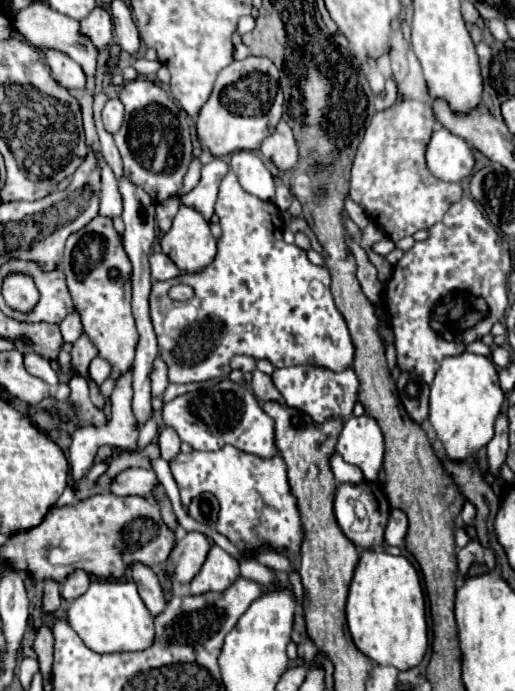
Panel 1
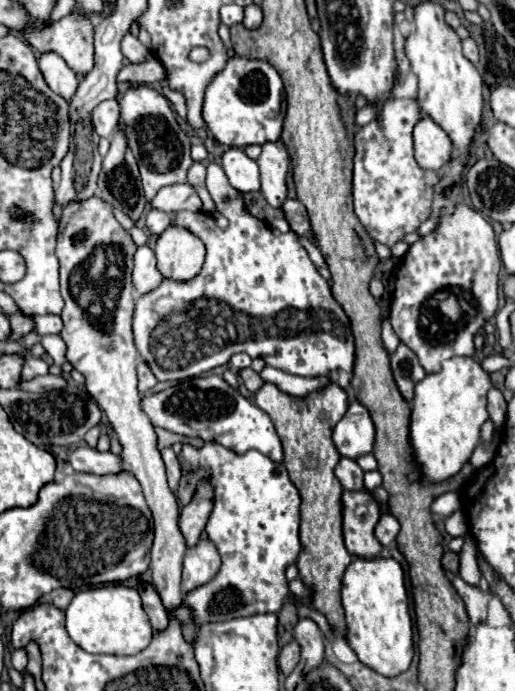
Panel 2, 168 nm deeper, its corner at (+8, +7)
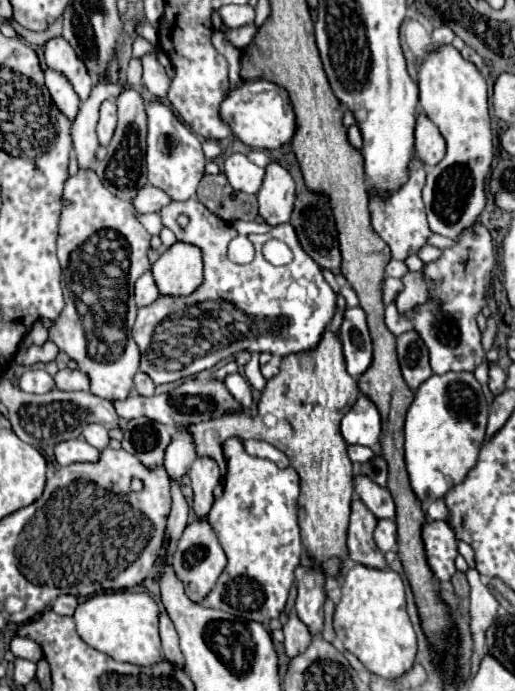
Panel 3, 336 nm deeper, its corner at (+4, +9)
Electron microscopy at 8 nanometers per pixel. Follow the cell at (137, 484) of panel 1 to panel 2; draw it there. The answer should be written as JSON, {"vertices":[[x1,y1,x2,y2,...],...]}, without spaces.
{"vertices":[[76,447,74,451,68,453,68,465,74,471,82,473,94,473,94,475,108,475,108,473,118,473,122,471,122,459,120,455,100,453,98,449,92,447]]}

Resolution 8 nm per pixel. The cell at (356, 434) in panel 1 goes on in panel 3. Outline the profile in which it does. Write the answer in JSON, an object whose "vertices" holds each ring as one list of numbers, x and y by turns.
{"vertices":[[360,393,354,407,341,420,340,430,348,445,374,447,380,439,380,414,376,405]]}

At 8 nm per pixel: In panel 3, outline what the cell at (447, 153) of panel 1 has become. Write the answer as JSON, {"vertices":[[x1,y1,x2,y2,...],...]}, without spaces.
{"vertices":[[424,113,416,119,416,153,428,167,434,167,446,155,446,141,442,133]]}

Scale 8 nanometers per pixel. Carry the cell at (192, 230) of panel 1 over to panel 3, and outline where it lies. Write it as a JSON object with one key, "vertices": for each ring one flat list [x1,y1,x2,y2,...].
{"vertices":[[176,241,152,265,152,273,162,295,190,295,202,283,202,267,202,251]]}

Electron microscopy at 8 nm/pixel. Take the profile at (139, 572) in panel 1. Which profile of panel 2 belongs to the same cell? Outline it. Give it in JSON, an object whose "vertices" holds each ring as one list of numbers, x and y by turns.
{"vertices":[[146,583,146,585,138,585,138,593,142,595,144,611,146,611,148,619,150,619,150,623,152,623,154,631,164,631,168,627,170,619,168,619,168,611,164,609,156,589,150,583]]}

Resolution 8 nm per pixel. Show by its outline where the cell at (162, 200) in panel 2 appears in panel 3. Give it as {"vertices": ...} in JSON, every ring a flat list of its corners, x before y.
{"vertices":[[146,185,144,191,140,191,140,195,136,195,136,199,134,199,132,203,134,203,134,207,136,207,138,213,152,213,152,211,158,213,158,211,162,211,162,207,166,207,170,201,172,201,172,199,170,199,164,191,160,191,158,187]]}

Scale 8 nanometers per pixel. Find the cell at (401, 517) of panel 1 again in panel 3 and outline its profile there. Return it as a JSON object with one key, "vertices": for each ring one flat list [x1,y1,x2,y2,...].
{"vertices":[[380,519,374,531,374,541,382,553,394,549,396,545,396,523,392,519]]}

